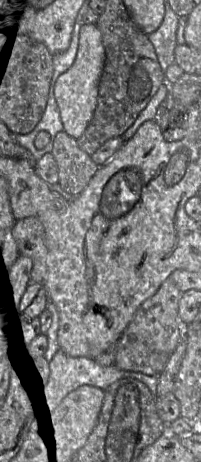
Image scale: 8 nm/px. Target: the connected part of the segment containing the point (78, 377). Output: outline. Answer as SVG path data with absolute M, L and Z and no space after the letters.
M58 350L54 357L47 363L47 380L41 389L36 389L35 397L40 397L43 407L42 429L39 435L43 435L51 425L63 399L73 390L82 385L94 386L106 390L111 384L122 378L133 378L144 383L155 395L158 385L158 376L149 376L141 372L131 372L119 369L115 364L101 366L94 359L86 357L71 357Z

